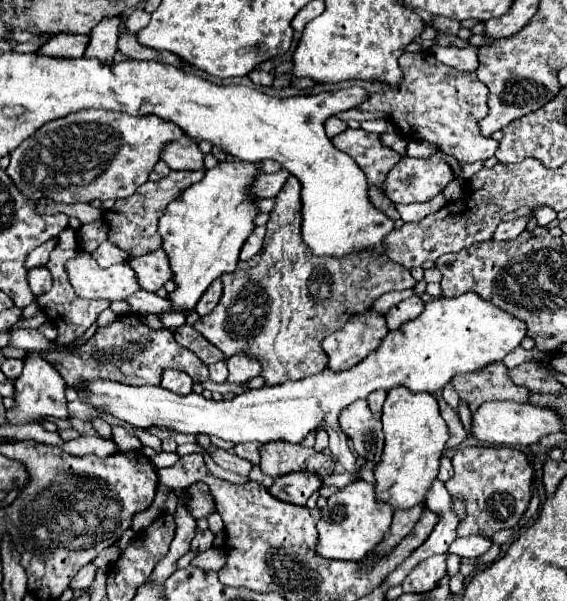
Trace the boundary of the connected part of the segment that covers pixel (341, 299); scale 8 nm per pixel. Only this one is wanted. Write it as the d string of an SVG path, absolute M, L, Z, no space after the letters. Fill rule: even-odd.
M290 176L282 192L276 196L276 206L270 212L270 220L266 224L268 232L264 238L264 250L260 252L258 260L258 264L266 264L266 272L262 272L260 268L250 268L250 262L238 262L234 272L222 276L224 294L214 312L202 316L194 324L194 328L214 346L218 346L226 358L234 354L246 354L250 358L256 358L262 364L260 376L266 380L268 386L288 380L300 380L310 374L322 372L328 364L328 356L320 346L326 334L340 330L342 326L346 326L346 322L350 322L352 316L366 312L382 294L392 290L406 290L416 284L408 268L390 262L390 258L372 256L370 252L346 258L314 256L302 242L300 220L300 182Z

